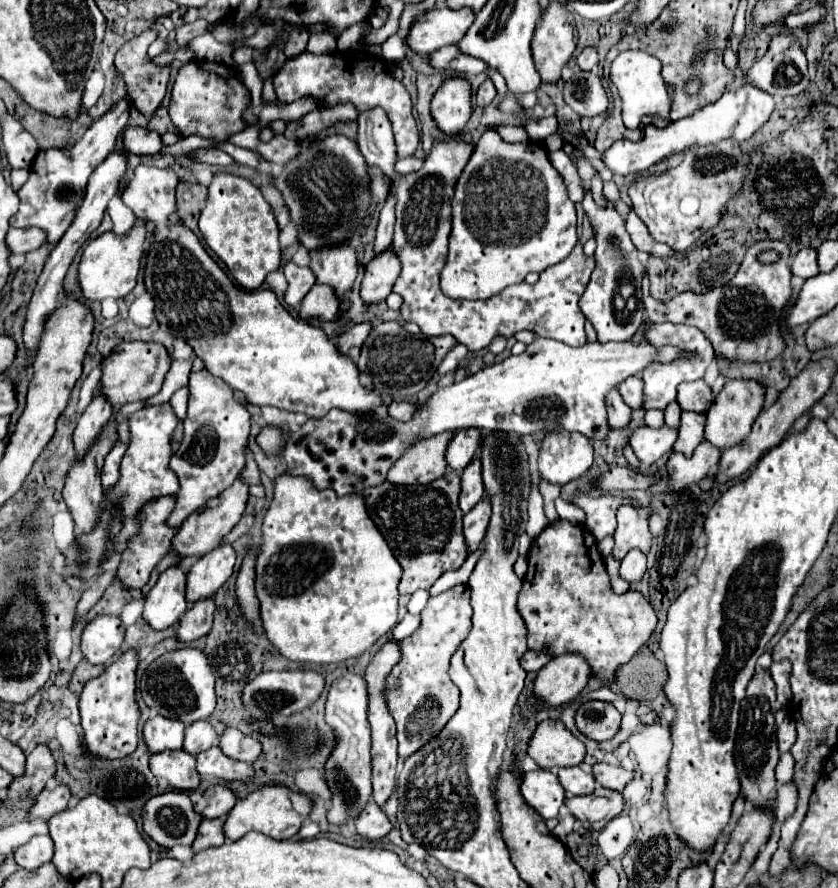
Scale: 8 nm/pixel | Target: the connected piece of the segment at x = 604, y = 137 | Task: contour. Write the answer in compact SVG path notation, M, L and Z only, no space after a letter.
M612 108L612 110L606 114L602 126L600 126L598 132L596 132L594 146L596 146L596 150L600 152L600 150L606 150L606 148L608 148L608 138L610 138L612 142L622 140L622 138L636 140L636 138L638 138L636 134L638 134L638 130L636 130L636 132L626 130L626 126L624 126L624 122L622 122L622 116L620 116L620 108Z

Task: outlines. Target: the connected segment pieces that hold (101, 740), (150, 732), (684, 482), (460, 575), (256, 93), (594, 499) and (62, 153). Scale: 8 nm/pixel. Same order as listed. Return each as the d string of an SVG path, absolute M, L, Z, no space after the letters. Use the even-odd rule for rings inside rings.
M134 652L122 654L112 666L98 678L86 682L80 696L80 716L86 750L98 758L114 760L134 752L138 742L138 720L140 708L136 704L136 666L138 658Z
M150 718L144 724L144 740L152 754L164 750L178 750L184 742L184 724L170 718Z
M702 442L692 456L684 456L680 452L672 452L666 468L668 468L668 490L680 492L684 488L690 488L692 484L700 482L702 478L714 474L718 470L718 448L710 446L708 442Z
M480 546L474 554L470 554L458 570L442 574L442 576L434 582L434 586L430 588L430 594L432 594L432 596L436 596L436 594L440 594L440 592L448 590L450 586L456 586L456 584L468 582L468 578L470 578L470 574L472 574L472 570L474 570L474 566L476 566L476 562L478 562L478 558L480 558L480 556L482 556L482 546Z
M252 62L240 66L240 68L238 68L238 76L240 76L240 80L244 82L244 86L250 90L254 106L256 106L256 108L262 108L262 104L264 104L264 98L262 98L262 82L264 82L264 80L260 78L256 66L254 66Z
M610 494L604 496L574 496L572 498L576 506L580 506L586 512L586 526L594 534L594 538L600 542L606 534L614 534L616 526L616 508L620 504L634 504L632 500L622 500L614 498Z
M120 100L108 114L96 120L86 130L86 134L80 140L76 140L70 148L62 148L62 150L52 148L46 152L38 152L38 156L34 158L30 166L30 178L16 192L20 196L20 210L10 218L10 226L12 228L32 228L32 226L40 228L46 232L46 242L56 246L56 242L68 230L70 222L74 220L76 210L82 204L90 174L112 152L114 140L118 132L126 126L126 122L128 122L128 102Z

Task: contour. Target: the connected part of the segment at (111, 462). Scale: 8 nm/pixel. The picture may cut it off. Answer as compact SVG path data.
M116 442L112 446L112 450L106 454L106 460L104 460L104 468L102 468L102 486L104 486L104 492L114 488L120 480L120 460L126 452L126 444L122 442Z

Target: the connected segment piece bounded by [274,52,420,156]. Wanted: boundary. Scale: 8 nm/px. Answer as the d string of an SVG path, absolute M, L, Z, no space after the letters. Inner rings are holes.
M302 52L296 58L290 58L282 64L282 68L274 76L274 90L282 102L294 102L298 98L310 96L324 104L338 104L338 102L354 102L358 112L366 112L374 106L382 106L392 122L398 156L414 154L420 136L418 126L412 116L412 102L410 94L400 80L386 72L384 62L368 56L368 54L312 54Z

